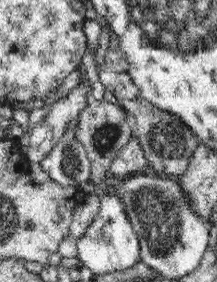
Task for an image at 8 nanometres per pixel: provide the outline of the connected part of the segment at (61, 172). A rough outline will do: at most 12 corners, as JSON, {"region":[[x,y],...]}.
{"region":[[71,121],[39,161],[51,180],[79,187],[91,173],[85,146]]}

